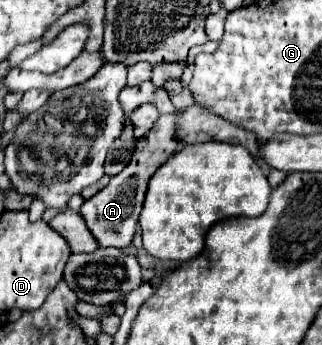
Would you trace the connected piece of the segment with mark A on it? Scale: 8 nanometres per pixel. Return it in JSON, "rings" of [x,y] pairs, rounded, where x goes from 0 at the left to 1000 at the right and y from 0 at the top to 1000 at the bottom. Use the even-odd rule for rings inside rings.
{"rings":[[[553,322],[503,333],[478,357],[472,380],[460,380],[460,391],[447,391],[422,409],[422,438],[410,443],[404,472],[366,507],[354,507],[342,519],[342,530],[304,565],[261,583],[248,623],[261,629],[273,664],[286,670],[286,681],[298,687],[298,699],[317,716],[385,722],[410,704],[466,513],[491,496],[497,478],[509,478],[559,432],[559,409],[547,397],[547,345],[559,345],[559,333],[565,328],[553,328]]]}

